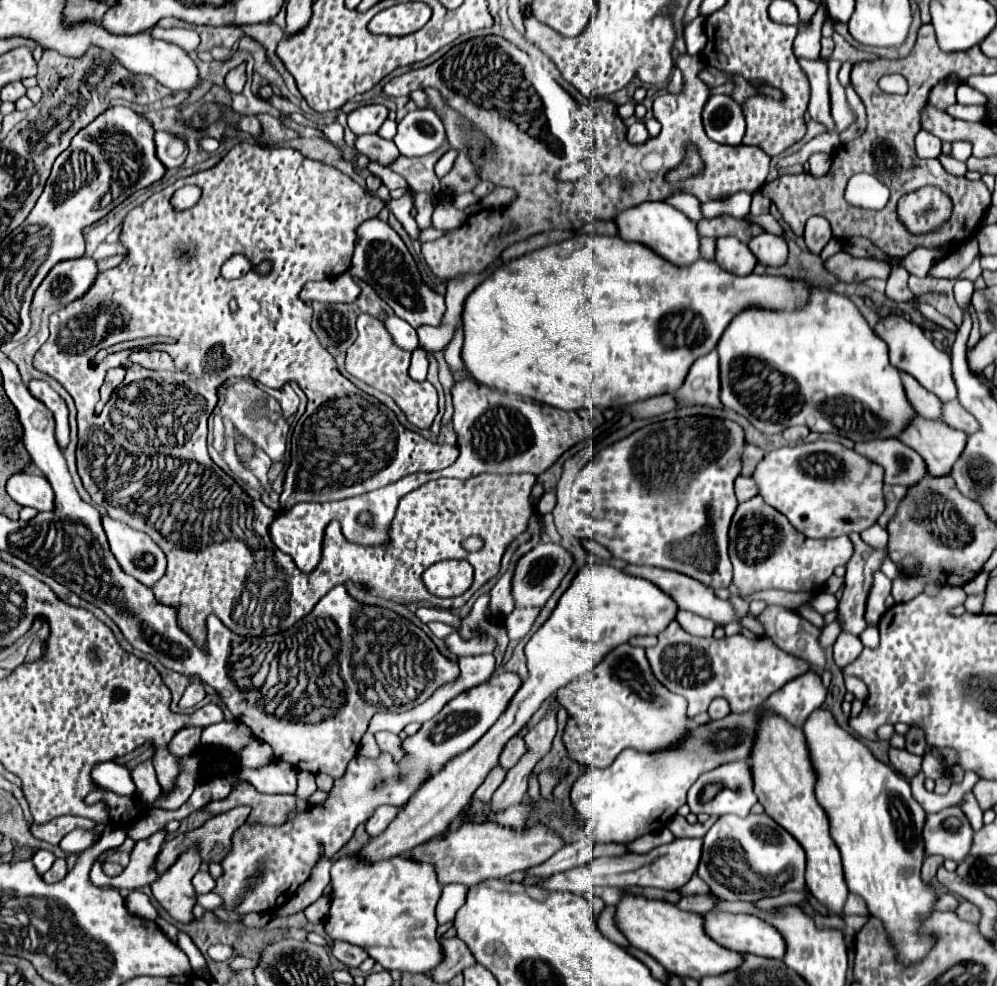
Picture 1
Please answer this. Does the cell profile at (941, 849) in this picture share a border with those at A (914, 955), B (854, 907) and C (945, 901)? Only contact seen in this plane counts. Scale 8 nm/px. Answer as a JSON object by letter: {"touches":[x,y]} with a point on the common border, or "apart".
{"A":{"touches":[922,835]},"B":"apart","C":"apart"}

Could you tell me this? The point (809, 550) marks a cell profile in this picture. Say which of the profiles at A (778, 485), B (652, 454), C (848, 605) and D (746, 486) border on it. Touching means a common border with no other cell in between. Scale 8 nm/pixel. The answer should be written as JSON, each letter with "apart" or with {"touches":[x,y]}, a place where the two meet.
{"A":{"touches":[794,526]},"B":{"touches":[728,543]},"C":{"touches":[853,550]},"D":{"touches":[749,498]}}

